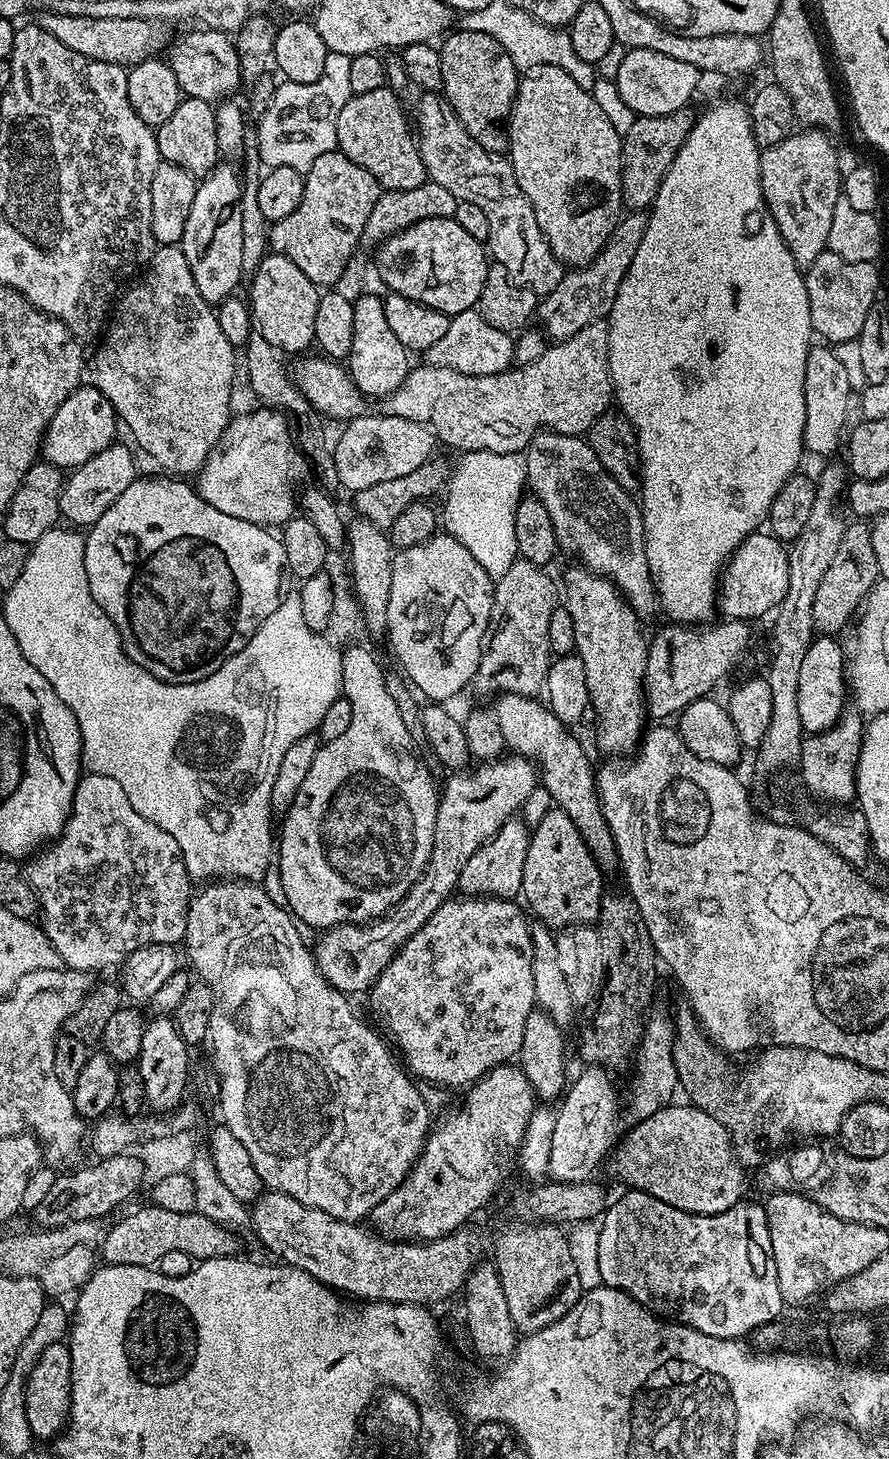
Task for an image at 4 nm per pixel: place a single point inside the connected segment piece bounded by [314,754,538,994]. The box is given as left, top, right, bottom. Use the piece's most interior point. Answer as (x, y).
(472, 807)

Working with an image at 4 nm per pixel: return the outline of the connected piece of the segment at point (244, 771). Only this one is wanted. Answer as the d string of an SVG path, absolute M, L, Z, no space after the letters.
M57 526L50 529L38 542L31 545L31 552L26 558L25 568L21 571L19 583L7 589L4 600L4 612L2 619L6 626L14 634L14 638L19 640L22 654L26 654L26 662L50 682L50 686L70 706L74 718L78 718L78 728L80 730L80 755L82 764L88 772L102 774L106 778L114 778L122 790L126 790L126 798L130 798L130 806L146 818L146 822L154 822L154 826L159 826L161 830L166 830L166 834L174 837L174 842L178 842L178 850L182 850L182 862L188 871L188 879L192 882L212 882L217 878L225 880L250 880L260 882L266 874L267 867L274 860L274 828L272 832L272 819L274 813L270 802L270 790L274 790L274 778L278 770L278 762L282 762L282 757L298 738L315 733L319 729L322 717L326 710L330 710L330 705L341 699L344 686L344 671L342 662L344 653L338 647L335 648L327 639L327 635L312 632L310 626L306 626L306 618L302 618L302 602L299 595L285 595L281 599L278 610L262 622L262 626L246 642L246 646L238 654L234 654L214 674L202 678L198 682L189 684L171 684L162 682L154 678L142 666L138 666L124 653L124 647L120 641L118 630L114 622L104 613L104 608L94 602L94 594L90 594L90 582L86 578L86 562L84 561L84 536L79 531L68 526Z

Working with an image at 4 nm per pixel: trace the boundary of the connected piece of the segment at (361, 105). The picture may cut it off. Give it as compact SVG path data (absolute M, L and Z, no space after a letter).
M385 86L370 90L370 94L352 95L338 115L337 149L350 162L358 162L362 170L370 170L381 189L390 191L411 190L428 180L409 113L404 113L400 102L401 97Z

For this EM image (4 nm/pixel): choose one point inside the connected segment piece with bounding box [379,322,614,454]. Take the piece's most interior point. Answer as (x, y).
(568, 388)

